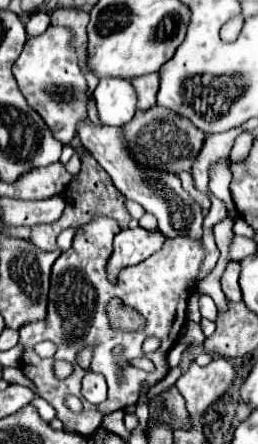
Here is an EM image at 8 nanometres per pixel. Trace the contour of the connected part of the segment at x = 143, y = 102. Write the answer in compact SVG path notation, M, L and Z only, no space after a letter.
M147 74L143 78L131 80L135 92L137 92L137 110L149 110L155 106L155 94L159 90L159 76Z

